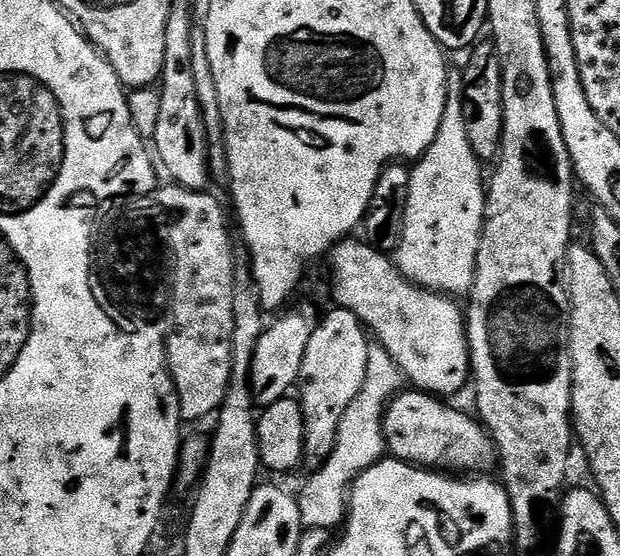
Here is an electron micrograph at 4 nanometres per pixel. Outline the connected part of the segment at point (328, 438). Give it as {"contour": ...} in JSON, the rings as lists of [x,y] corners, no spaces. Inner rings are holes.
{"contour":[[[333,307],[326,317],[324,314],[318,320],[315,331],[311,331],[307,351],[303,351],[303,367],[299,367],[299,400],[305,432],[304,464],[310,465],[310,470],[320,469],[331,455],[339,435],[339,423],[347,407],[351,407],[359,391],[363,391],[370,348],[371,337],[361,320],[351,311],[340,307]]]}

